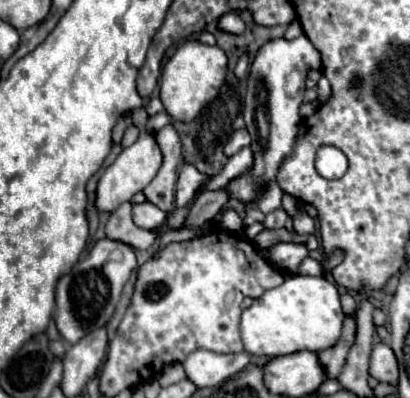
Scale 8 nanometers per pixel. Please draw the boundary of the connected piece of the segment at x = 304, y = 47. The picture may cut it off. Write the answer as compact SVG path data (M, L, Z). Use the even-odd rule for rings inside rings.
M301 34L295 40L285 38L273 38L265 42L251 64L249 70L249 86L247 86L247 98L245 98L245 124L253 138L251 148L255 154L253 168L247 170L247 174L235 178L229 182L227 190L233 198L241 202L255 200L257 194L263 190L263 184L267 180L275 180L275 174L283 162L293 150L297 130L299 130L299 106L303 102L305 92L305 80L307 72L313 68L321 68L321 54L319 50Z

